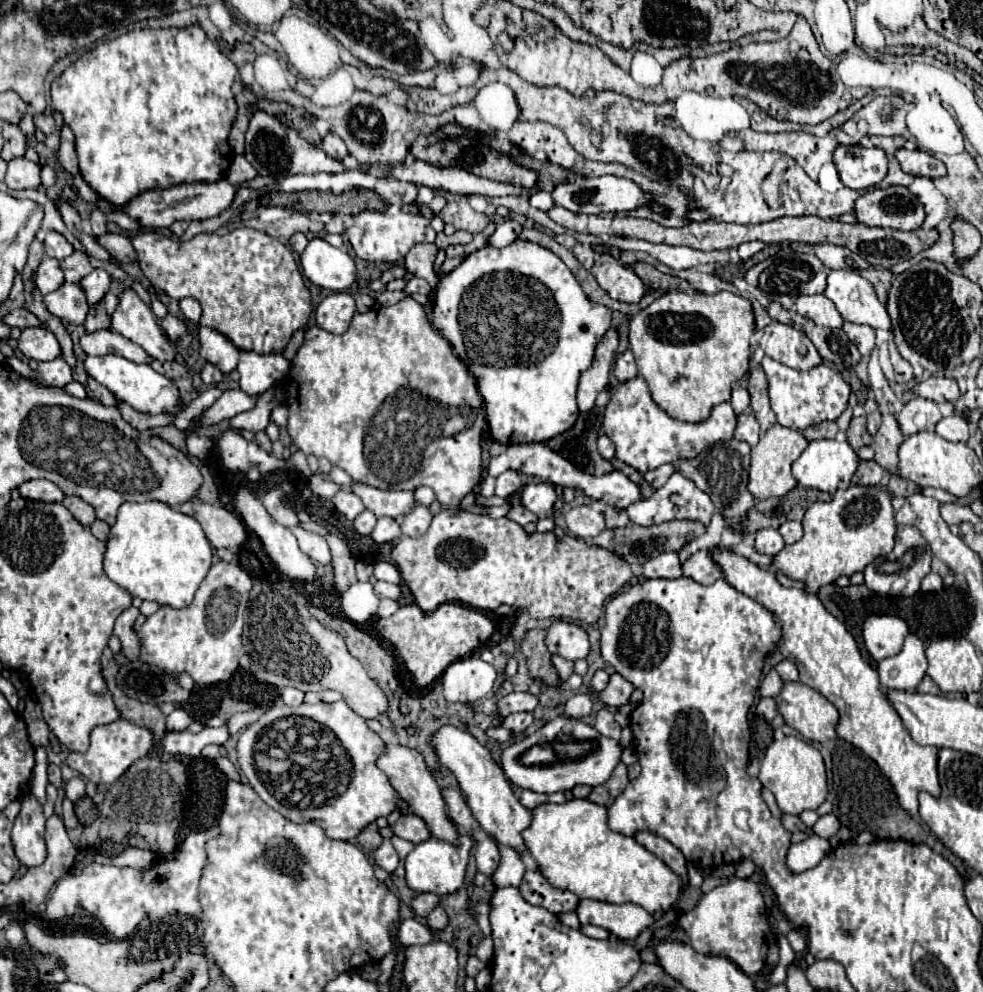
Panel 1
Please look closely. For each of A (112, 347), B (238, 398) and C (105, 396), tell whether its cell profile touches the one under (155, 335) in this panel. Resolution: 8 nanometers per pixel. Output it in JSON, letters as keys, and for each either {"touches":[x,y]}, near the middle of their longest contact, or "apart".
{"A":{"touches":[136,344]},"B":"apart","C":"apart"}

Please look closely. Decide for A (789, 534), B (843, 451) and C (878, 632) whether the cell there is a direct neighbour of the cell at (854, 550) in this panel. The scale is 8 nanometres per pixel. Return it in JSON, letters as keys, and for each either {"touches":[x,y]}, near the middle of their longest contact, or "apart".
{"A":{"touches":[801,536]},"B":{"touches":[841,488]},"C":"apart"}

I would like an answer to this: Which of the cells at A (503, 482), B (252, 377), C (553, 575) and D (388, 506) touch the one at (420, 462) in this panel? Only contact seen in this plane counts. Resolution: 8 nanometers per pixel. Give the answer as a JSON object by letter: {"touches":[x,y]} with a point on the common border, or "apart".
{"A":"apart","B":{"touches":[285,376]},"C":{"touches":[450,508]},"D":{"touches":[382,489]}}

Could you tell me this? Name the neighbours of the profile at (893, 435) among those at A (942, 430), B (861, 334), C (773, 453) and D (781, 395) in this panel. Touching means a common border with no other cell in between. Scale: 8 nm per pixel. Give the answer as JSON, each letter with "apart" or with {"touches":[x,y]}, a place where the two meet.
{"A":"apart","B":"apart","C":"apart","D":"apart"}

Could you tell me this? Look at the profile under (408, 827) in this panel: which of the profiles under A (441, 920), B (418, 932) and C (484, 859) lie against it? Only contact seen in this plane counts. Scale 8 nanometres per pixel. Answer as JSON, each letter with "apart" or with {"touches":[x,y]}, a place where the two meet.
{"A":"apart","B":"apart","C":"apart"}

